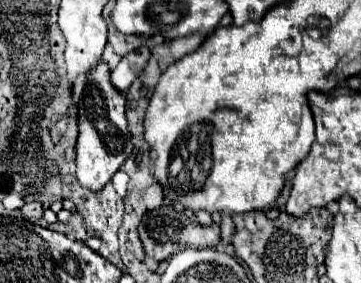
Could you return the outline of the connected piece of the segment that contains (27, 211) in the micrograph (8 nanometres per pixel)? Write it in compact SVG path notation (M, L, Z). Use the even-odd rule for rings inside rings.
M29 202L21 208L21 212L27 220L39 220L43 216L43 206L41 206L41 202Z

